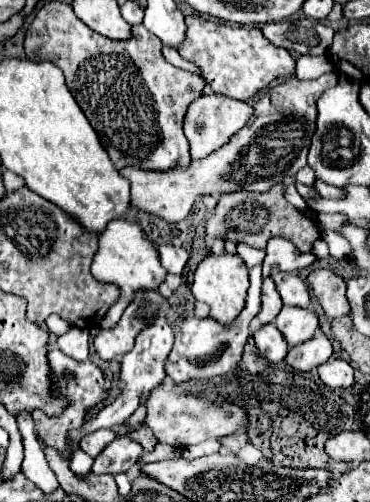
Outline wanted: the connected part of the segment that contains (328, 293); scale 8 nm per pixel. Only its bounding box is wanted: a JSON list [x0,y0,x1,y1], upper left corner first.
[309,270,349,320]

